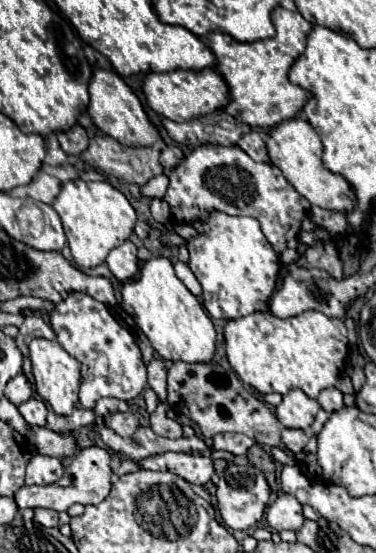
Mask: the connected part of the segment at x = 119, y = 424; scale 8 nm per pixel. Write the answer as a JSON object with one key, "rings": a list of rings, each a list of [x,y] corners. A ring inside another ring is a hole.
{"rings":[[[112,413],[108,419],[106,419],[106,425],[110,429],[114,429],[120,437],[132,437],[134,431],[140,427],[140,421],[136,415],[132,413]]]}

